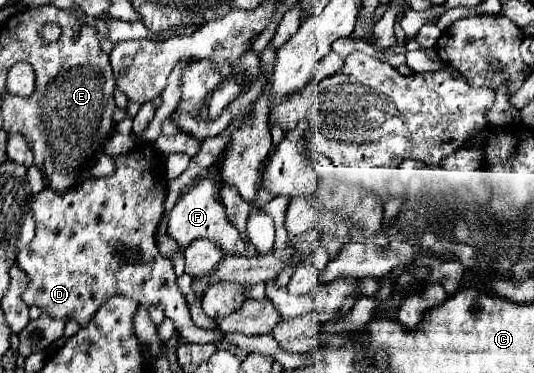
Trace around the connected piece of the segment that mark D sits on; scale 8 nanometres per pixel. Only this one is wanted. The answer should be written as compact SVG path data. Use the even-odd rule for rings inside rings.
M139 144L135 150L115 156L115 172L111 176L83 180L71 192L63 194L47 188L33 198L31 208L37 224L35 238L29 246L21 248L17 256L17 266L29 276L29 286L23 294L23 302L27 306L37 306L51 318L75 320L81 328L85 328L85 324L93 320L97 308L101 308L109 296L129 296L137 300L137 304L163 308L163 314L173 320L175 328L183 330L185 342L217 344L223 338L217 330L201 330L193 324L185 296L179 292L173 264L157 250L155 234L163 218L163 202L167 196L165 160L167 156L157 152L153 144Z

